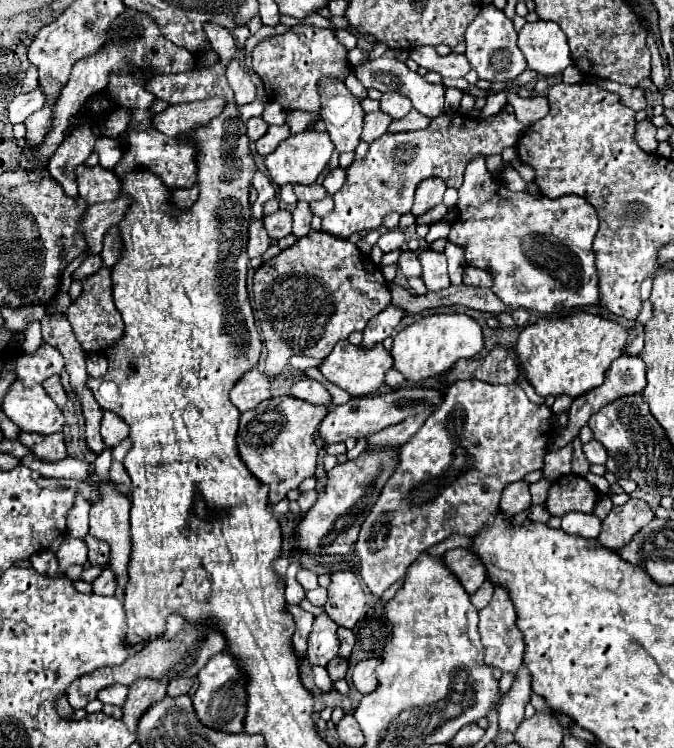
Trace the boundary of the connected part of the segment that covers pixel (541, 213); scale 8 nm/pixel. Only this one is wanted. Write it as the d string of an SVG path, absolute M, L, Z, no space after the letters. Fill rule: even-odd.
M474 156L466 166L464 184L458 194L458 220L452 224L446 240L464 248L464 260L468 266L490 272L494 280L492 290L502 302L512 308L534 310L540 314L556 314L598 302L598 272L592 252L592 240L598 232L598 216L586 198L568 194L558 200L550 200L528 192L512 192L486 170L484 156Z

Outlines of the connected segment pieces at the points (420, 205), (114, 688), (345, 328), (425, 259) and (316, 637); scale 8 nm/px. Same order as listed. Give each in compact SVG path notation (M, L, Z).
M424 180L416 192L412 214L418 218L426 214L430 208L434 208L436 204L440 204L444 190L446 190L446 184L442 184L442 180Z
M112 684L112 686L102 688L102 692L98 692L98 700L104 702L104 704L124 706L126 694L128 694L128 688L126 688L126 686L122 686L122 684Z
M316 230L264 262L254 274L252 290L268 350L266 374L270 376L280 374L294 354L324 360L338 340L364 330L368 320L390 304L390 288L382 270L352 242Z
M424 250L420 252L420 264L422 264L422 280L428 288L428 292L436 292L450 286L448 270L446 270L446 256L442 252Z
M322 612L320 616L314 618L314 626L312 626L312 632L308 636L308 660L310 660L310 664L324 666L334 656L338 656L340 640L336 636L336 630L338 630L338 624L326 612Z

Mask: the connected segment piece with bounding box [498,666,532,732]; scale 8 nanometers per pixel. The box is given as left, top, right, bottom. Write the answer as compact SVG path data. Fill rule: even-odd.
M522 666L516 672L516 678L512 682L512 688L508 694L502 696L502 700L498 702L498 716L500 716L500 732L510 730L514 732L518 728L518 724L524 718L524 706L530 700L530 672L526 666Z

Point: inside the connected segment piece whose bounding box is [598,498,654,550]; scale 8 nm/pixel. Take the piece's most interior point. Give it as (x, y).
(623, 522)

